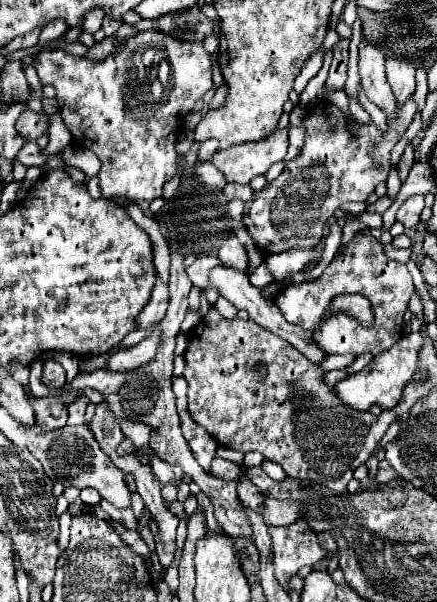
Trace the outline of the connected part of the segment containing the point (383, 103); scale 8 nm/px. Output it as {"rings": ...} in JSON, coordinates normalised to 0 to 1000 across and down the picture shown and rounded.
{"rings":[[[831,60],[822,73],[822,126],[831,150],[844,166],[854,166],[881,189],[899,189],[908,183],[908,166],[881,130],[881,93]]]}

